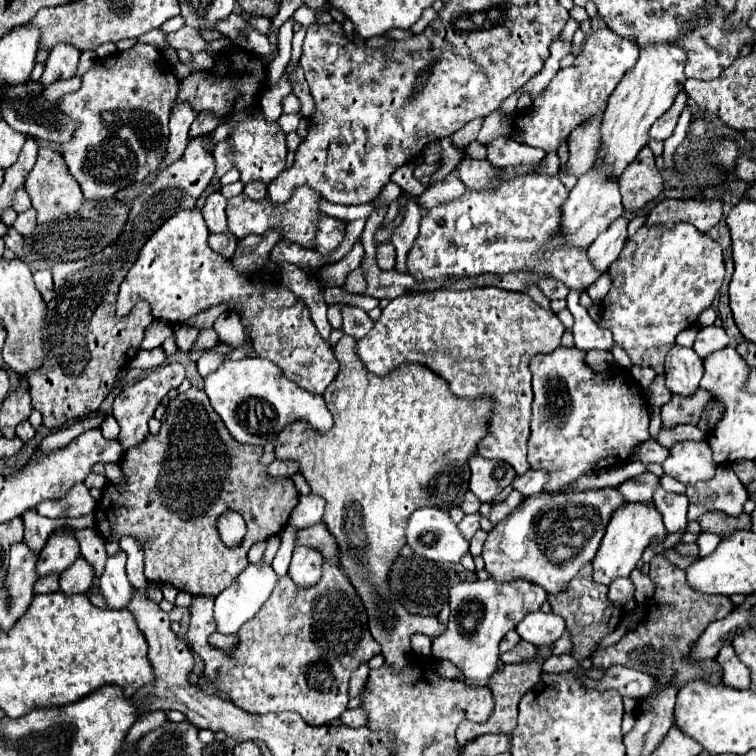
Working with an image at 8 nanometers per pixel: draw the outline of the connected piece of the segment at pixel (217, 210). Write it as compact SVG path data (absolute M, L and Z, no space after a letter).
M217 191L217 193L213 193L213 195L207 197L205 207L201 209L209 231L215 233L215 235L221 235L221 233L229 231L229 227L227 227L227 215L225 215L225 205L227 205L227 199Z

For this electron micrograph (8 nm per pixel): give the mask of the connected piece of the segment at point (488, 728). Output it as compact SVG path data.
M553 645L549 649L537 649L537 657L535 661L525 661L525 663L509 663L503 665L503 669L497 669L493 677L489 677L489 689L495 695L495 709L493 715L489 717L487 723L473 723L470 721L463 721L456 731L456 739L459 747L463 747L467 741L485 733L511 733L511 729L515 729L517 725L517 705L519 699L533 689L533 685L537 685L539 677L541 677L541 669L547 657L551 657L553 653Z

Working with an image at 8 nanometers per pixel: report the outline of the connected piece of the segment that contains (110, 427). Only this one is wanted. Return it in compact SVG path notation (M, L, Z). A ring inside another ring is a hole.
M107 415L105 421L103 421L103 425L101 425L101 431L103 431L103 435L105 435L107 439L115 439L115 437L119 435L119 425L117 425L115 417Z

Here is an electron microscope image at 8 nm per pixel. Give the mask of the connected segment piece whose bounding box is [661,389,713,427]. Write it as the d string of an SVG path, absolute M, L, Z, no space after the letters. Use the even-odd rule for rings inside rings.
M697 389L693 397L677 397L673 395L671 401L661 409L661 419L665 427L673 427L679 423L697 423L701 417L703 407L711 401L709 393L703 389Z

